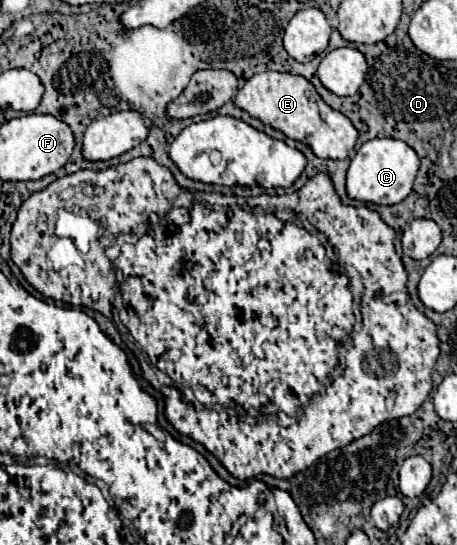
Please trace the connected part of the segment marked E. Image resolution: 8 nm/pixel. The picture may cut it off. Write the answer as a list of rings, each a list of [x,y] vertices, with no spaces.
[[[262,72],[252,76],[242,88],[236,90],[236,96],[232,98],[234,106],[248,112],[252,118],[258,118],[260,122],[280,130],[284,136],[296,142],[306,142],[310,150],[324,160],[344,160],[354,150],[354,140],[358,138],[356,128],[352,122],[332,110],[324,100],[318,96],[314,86],[294,74],[286,72]]]

